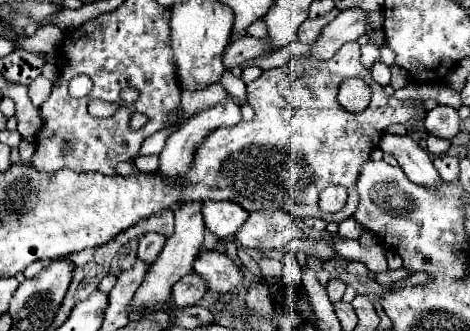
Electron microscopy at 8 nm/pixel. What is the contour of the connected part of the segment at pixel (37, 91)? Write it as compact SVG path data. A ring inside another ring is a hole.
M38 76L30 86L30 100L32 100L32 104L38 108L48 96L50 96L50 92L52 92L52 82L48 80L48 78L44 78L44 76Z

